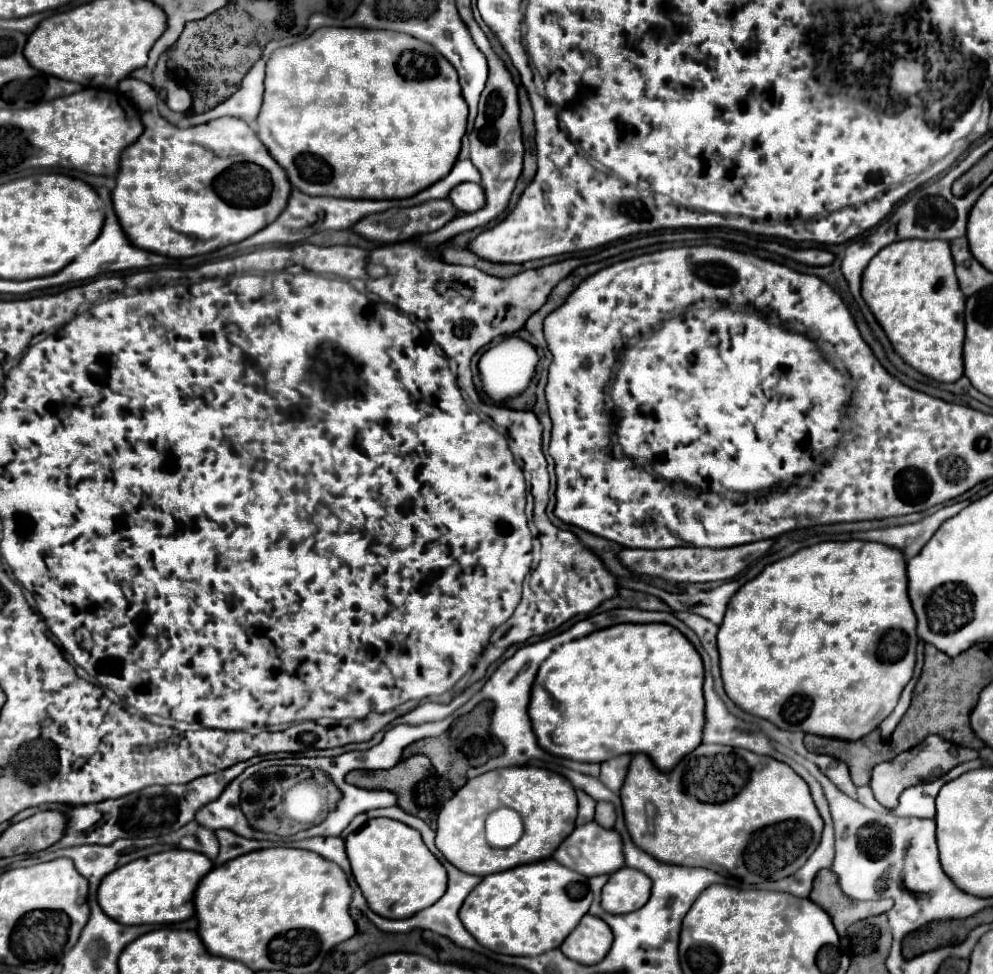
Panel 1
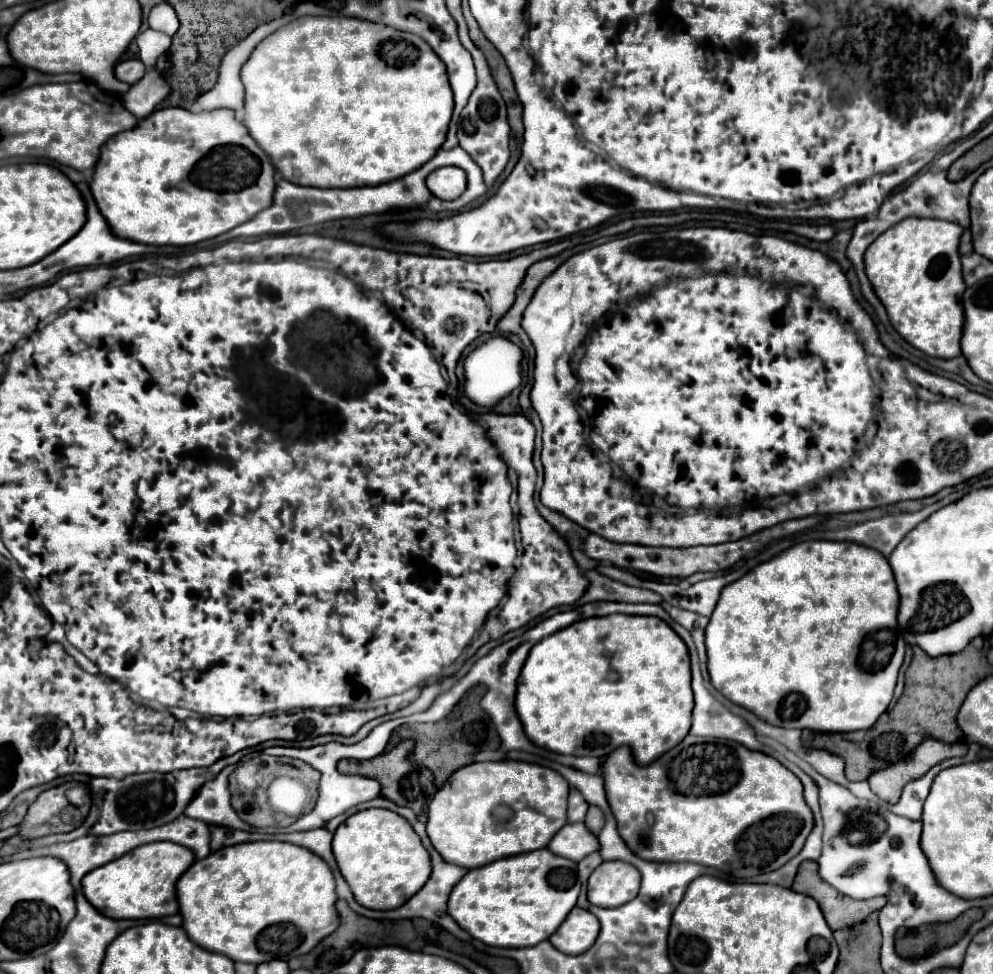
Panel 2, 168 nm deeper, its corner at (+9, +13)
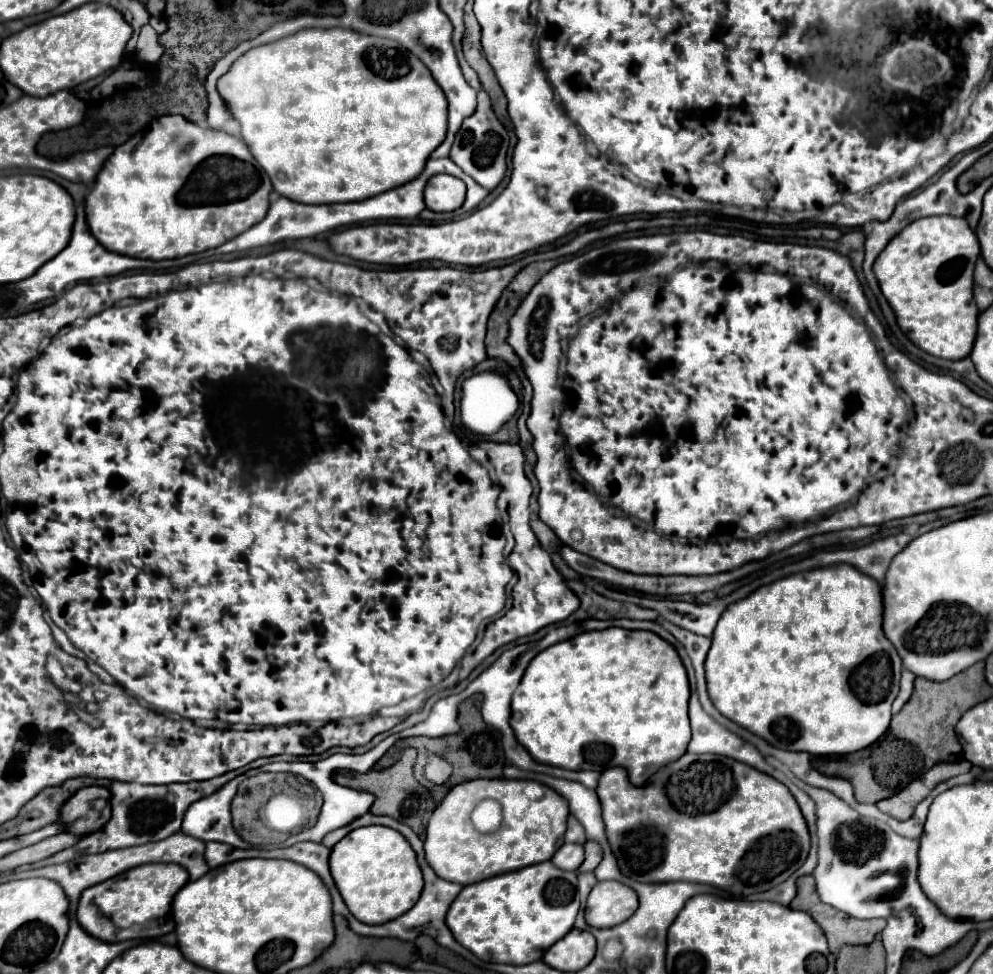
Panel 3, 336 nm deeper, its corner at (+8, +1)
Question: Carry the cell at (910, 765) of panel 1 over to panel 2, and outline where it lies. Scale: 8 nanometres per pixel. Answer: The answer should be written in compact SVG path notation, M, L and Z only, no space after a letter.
M924 738L924 742L918 744L912 750L912 754L908 754L904 760L900 760L896 764L890 764L884 770L872 772L872 776L868 778L870 790L880 800L884 800L888 804L894 804L894 802L898 802L902 786L906 782L924 776L938 762L942 762L946 758L962 756L966 752L968 752L966 742L948 744L948 742L940 742L936 738Z

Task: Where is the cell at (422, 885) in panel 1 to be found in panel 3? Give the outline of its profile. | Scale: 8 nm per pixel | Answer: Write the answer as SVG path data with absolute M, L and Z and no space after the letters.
M363 826L347 834L333 846L329 866L343 902L363 924L383 924L405 914L423 890L415 852L397 830L387 826Z

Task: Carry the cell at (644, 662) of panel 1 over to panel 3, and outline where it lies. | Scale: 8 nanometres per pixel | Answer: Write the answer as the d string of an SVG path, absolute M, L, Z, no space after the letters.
M605 628L597 632L581 632L549 646L533 658L513 694L511 728L515 730L519 744L541 764L597 772L621 766L629 772L629 782L633 786L643 786L651 774L685 754L691 740L687 700L687 672L671 644L657 634L643 630Z

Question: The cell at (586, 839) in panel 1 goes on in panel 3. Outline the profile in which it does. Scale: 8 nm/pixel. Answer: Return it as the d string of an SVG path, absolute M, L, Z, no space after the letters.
M563 844L551 858L561 870L577 870L583 864L583 846L581 844Z

